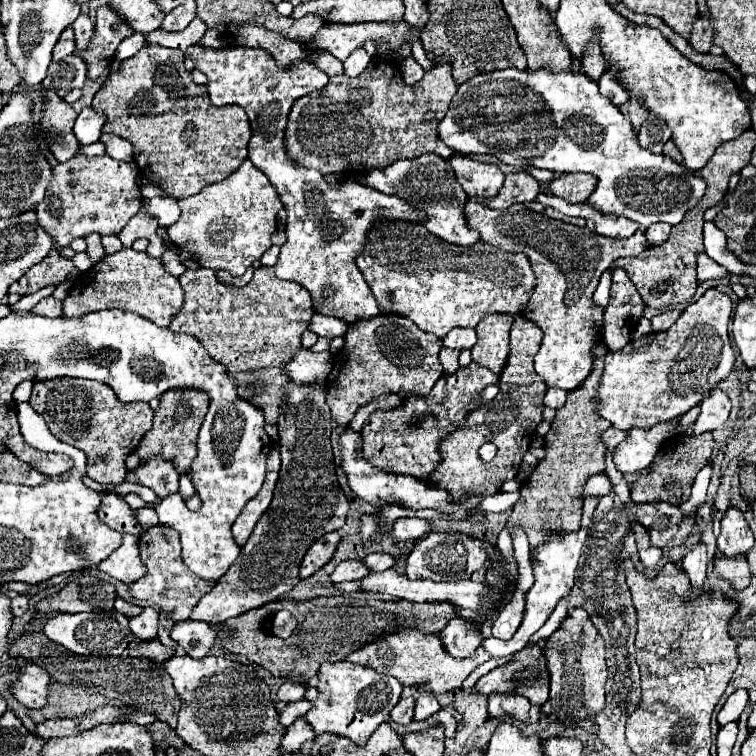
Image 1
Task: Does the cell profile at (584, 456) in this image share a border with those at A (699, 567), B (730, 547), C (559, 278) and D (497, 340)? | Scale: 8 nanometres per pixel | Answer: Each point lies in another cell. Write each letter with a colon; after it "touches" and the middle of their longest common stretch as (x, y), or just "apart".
A: apart
B: apart
C: touches (591, 370)
D: apart

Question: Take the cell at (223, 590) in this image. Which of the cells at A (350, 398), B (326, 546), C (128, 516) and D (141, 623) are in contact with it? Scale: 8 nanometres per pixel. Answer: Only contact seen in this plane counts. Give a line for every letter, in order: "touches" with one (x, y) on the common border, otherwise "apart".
A: touches (327, 403)
B: touches (309, 548)
C: apart
D: apart

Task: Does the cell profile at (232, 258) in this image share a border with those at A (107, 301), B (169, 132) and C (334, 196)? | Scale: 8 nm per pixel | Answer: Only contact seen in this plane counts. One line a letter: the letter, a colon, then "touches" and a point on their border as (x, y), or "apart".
A: apart
B: touches (213, 183)
C: touches (268, 180)

